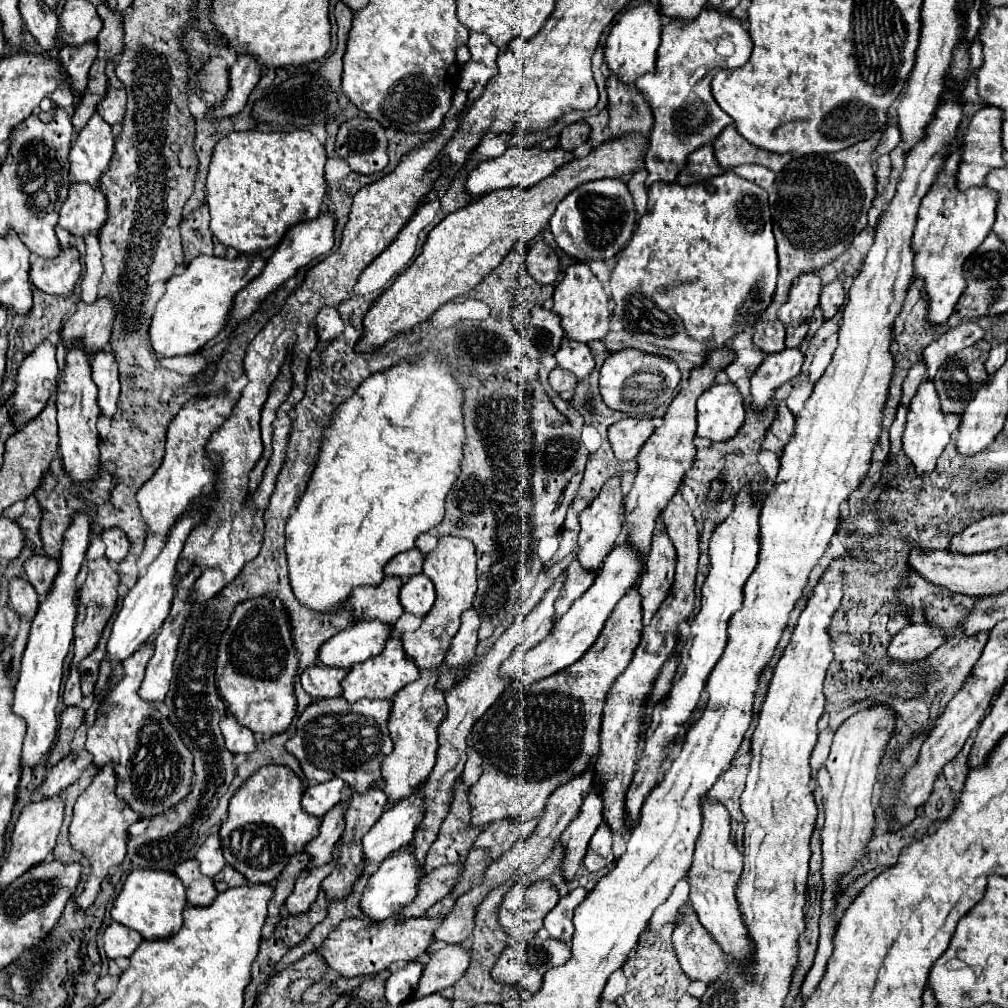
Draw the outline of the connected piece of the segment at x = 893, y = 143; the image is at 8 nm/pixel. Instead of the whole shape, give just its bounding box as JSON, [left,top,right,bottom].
[875,125,901,155]

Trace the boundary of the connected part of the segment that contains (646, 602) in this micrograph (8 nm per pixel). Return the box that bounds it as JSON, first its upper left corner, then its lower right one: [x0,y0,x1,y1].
[639,533,675,625]

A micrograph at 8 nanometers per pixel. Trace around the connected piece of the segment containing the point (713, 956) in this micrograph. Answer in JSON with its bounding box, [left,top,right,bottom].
[671,905,725,985]

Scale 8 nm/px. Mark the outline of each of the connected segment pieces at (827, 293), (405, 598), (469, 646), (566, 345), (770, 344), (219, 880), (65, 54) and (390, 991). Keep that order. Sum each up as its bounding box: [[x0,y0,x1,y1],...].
[[819,281,845,321],[401,573,435,617],[445,607,479,667],[555,337,595,379],[753,319,785,353],[213,865,247,893],[59,43,97,99],[385,961,421,1005]]

